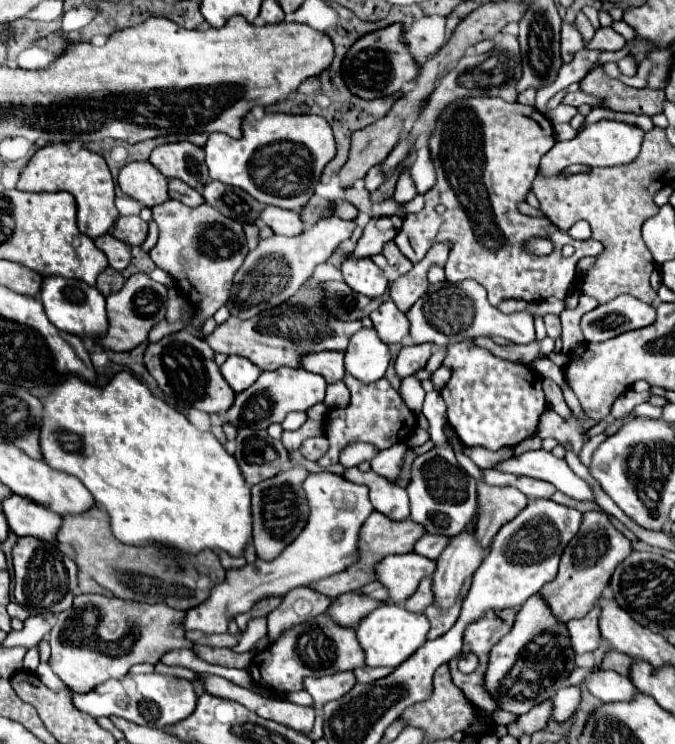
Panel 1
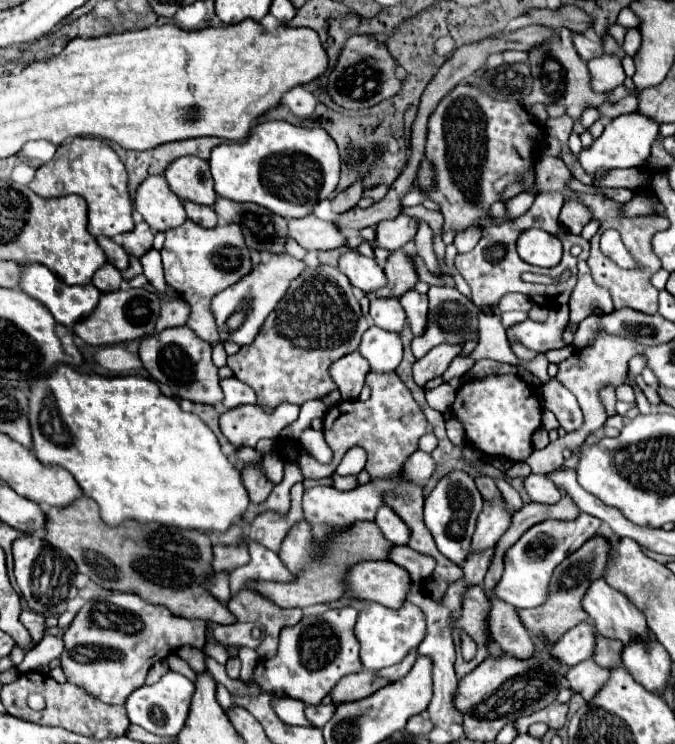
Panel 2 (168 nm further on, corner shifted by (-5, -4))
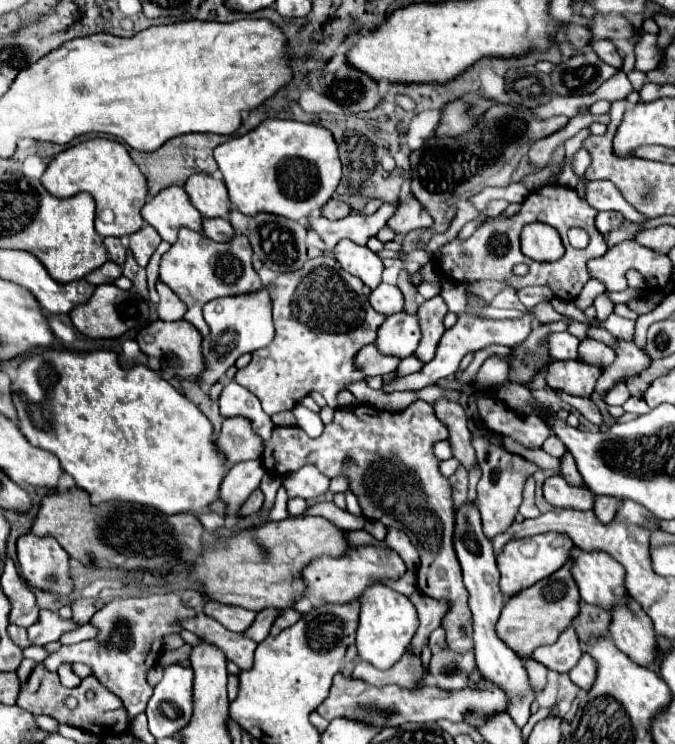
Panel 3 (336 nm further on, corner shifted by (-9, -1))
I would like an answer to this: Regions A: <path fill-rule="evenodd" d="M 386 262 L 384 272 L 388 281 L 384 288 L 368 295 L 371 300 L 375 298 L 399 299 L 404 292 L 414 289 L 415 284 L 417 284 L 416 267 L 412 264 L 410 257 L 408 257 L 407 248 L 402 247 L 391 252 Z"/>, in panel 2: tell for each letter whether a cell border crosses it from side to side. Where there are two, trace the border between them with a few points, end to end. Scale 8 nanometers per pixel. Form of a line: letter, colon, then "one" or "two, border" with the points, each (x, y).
A: one

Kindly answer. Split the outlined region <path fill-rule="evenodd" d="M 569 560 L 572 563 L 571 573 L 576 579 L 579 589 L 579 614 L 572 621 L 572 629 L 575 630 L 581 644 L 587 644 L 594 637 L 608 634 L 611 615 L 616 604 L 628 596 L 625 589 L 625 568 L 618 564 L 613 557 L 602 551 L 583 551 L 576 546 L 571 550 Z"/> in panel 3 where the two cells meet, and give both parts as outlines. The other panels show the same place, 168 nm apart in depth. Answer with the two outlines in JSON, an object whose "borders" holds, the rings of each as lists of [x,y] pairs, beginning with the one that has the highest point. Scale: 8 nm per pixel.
{"borders":[[[[576,546],[569,560],[580,598],[586,604],[612,612],[620,600],[628,596],[625,589],[625,568],[602,551],[583,551]]],[[[579,601],[579,614],[572,621],[572,629],[575,630],[581,644],[587,644],[594,637],[608,634],[611,623],[610,612],[597,608],[595,605]]]]}

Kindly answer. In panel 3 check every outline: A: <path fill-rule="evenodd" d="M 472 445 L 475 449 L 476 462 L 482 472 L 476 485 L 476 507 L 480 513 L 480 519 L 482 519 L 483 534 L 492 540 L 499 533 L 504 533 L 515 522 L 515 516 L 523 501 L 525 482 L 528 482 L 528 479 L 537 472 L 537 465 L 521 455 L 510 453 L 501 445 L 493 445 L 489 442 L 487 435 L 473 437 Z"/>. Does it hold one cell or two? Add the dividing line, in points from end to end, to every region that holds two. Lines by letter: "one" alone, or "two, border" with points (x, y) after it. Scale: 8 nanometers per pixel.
A: one

